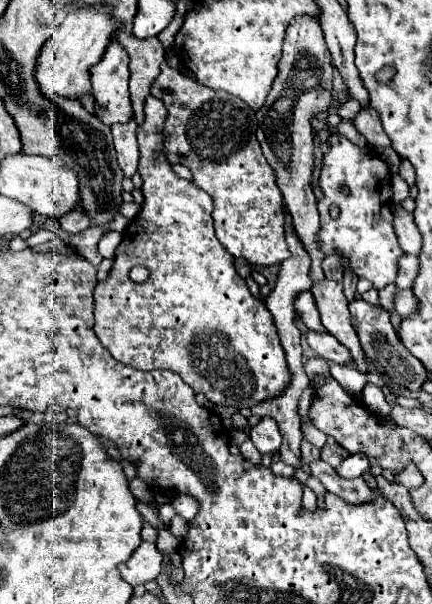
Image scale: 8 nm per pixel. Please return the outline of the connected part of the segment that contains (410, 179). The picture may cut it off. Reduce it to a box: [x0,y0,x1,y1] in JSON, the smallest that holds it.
[398,159,416,187]

